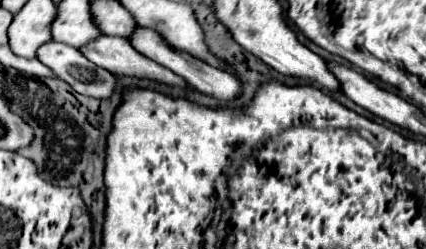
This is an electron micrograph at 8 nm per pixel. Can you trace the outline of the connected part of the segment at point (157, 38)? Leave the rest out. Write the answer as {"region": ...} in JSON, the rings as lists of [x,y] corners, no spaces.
{"region":[[[137,25],[135,27],[135,35],[129,35],[129,43],[131,43],[131,47],[135,47],[135,51],[139,51],[147,59],[151,59],[151,61],[155,61],[155,63],[171,69],[173,73],[177,73],[179,77],[183,77],[189,85],[193,85],[195,89],[199,89],[199,91],[203,91],[207,95],[213,95],[213,97],[223,99],[223,101],[229,101],[229,99],[235,99],[241,93],[241,83],[231,73],[221,71],[217,67],[211,67],[209,63],[203,63],[199,57],[193,57],[191,53],[169,45],[157,31],[151,31],[147,27],[139,27]]]}

